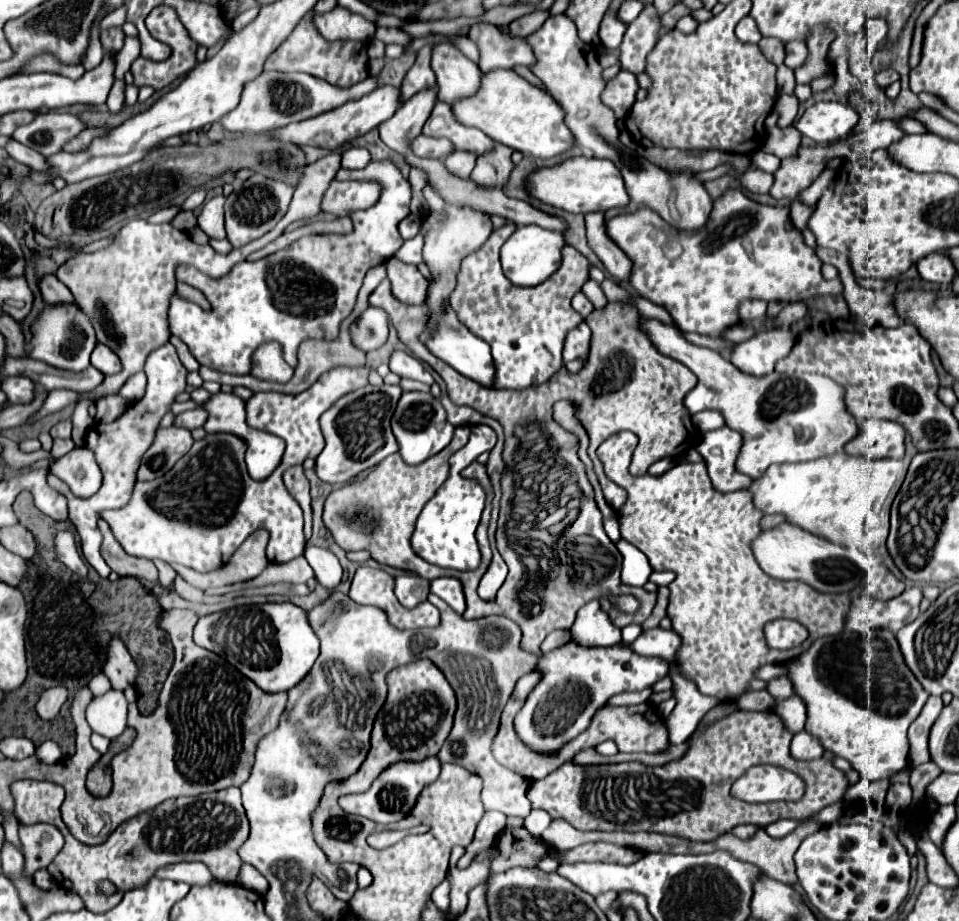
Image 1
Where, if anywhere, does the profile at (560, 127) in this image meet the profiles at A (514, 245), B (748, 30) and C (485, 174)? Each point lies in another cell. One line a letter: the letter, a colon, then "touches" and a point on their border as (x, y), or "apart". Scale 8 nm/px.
A: apart
B: apart
C: touches (506, 145)

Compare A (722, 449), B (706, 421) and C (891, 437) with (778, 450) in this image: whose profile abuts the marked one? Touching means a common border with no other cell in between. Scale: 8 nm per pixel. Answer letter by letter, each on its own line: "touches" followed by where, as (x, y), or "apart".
A: touches (739, 452)
B: touches (713, 409)
C: touches (852, 439)

